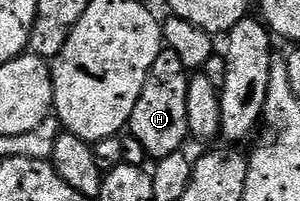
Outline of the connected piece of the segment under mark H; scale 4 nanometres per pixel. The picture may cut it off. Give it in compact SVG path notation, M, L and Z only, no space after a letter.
M163 49L148 77L144 81L144 89L140 93L140 101L136 101L136 109L132 109L132 117L128 124L128 135L140 141L151 160L157 161L168 157L168 153L183 150L190 139L188 129L188 85L191 76L180 62L176 53Z

